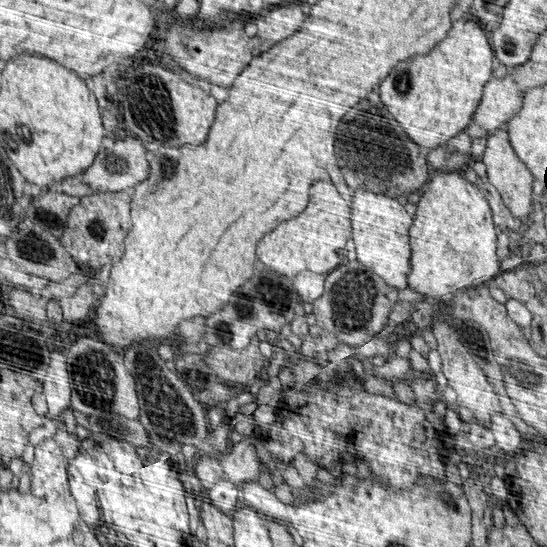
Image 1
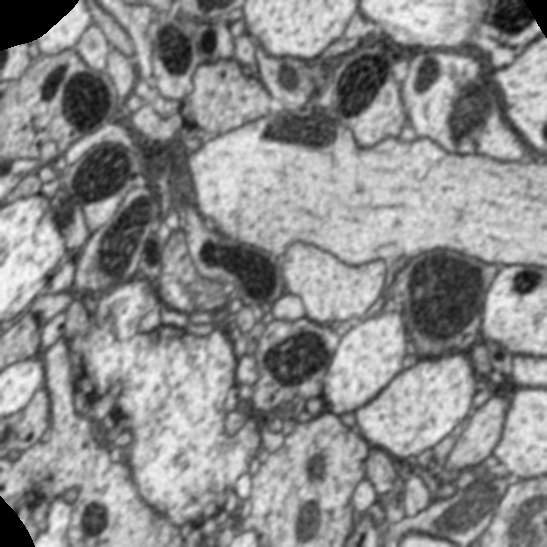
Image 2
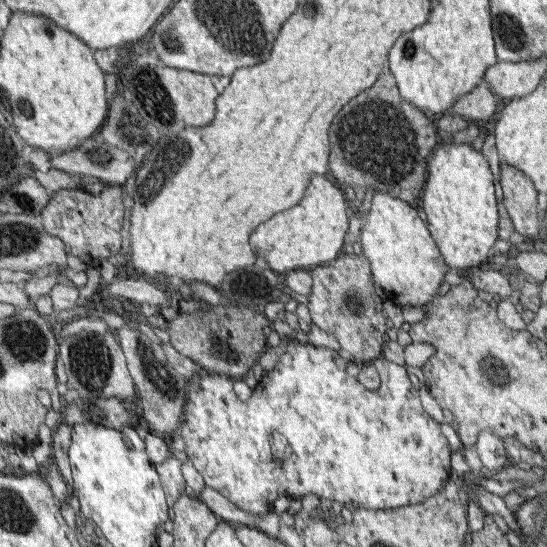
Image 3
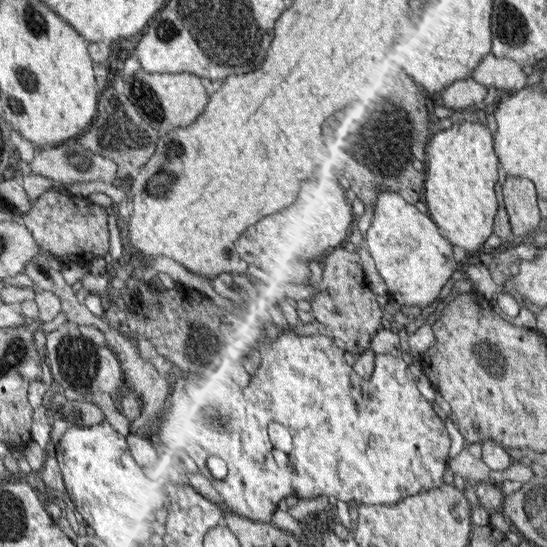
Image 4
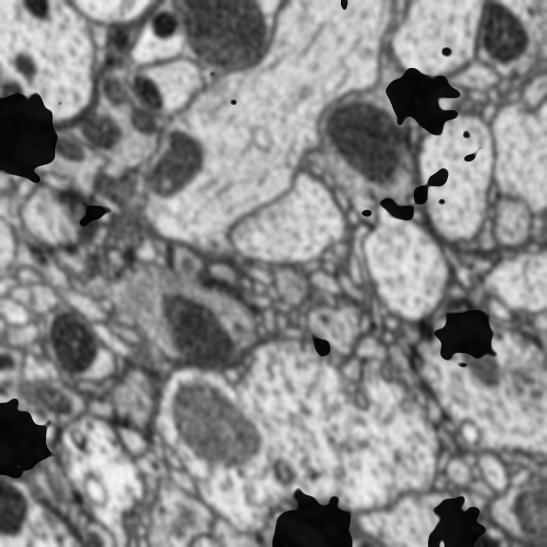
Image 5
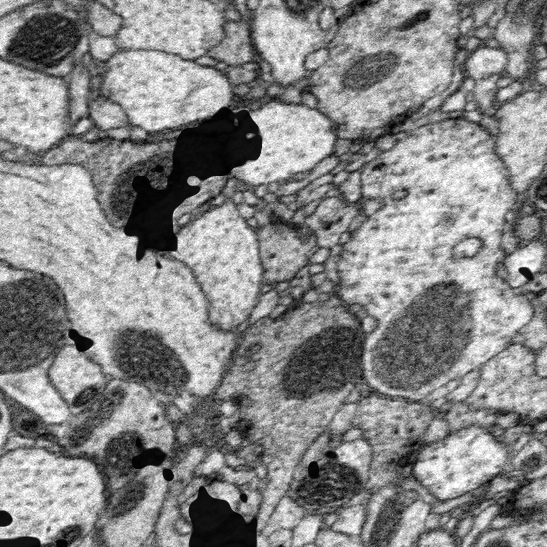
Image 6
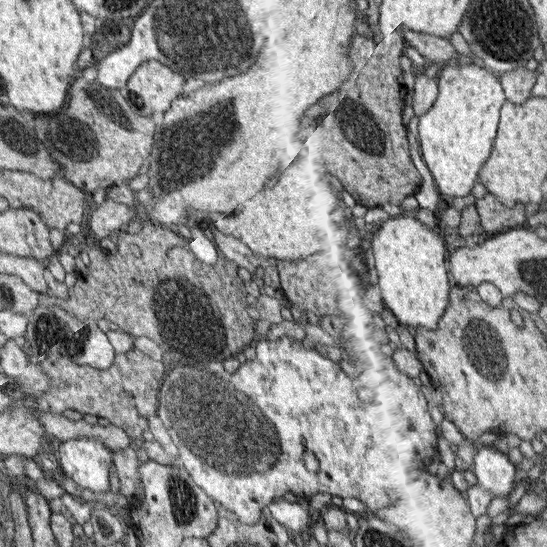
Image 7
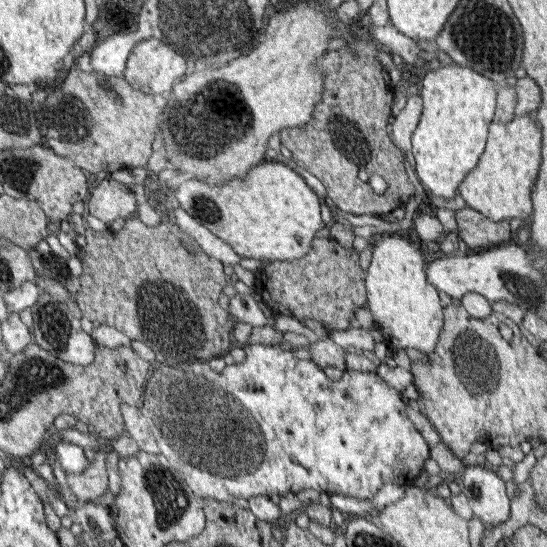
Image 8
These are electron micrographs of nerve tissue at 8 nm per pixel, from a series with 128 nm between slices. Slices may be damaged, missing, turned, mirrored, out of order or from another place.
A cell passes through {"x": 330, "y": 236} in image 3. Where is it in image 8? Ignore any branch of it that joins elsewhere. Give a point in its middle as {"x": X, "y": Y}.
{"x": 271, "y": 216}

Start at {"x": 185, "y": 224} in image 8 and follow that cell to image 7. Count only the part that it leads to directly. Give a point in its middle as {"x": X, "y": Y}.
{"x": 232, "y": 248}

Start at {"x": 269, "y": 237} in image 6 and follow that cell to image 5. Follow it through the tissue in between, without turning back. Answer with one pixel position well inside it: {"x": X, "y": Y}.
{"x": 294, "y": 286}

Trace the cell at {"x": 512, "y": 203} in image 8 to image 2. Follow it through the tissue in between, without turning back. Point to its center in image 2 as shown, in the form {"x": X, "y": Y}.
{"x": 543, "y": 433}

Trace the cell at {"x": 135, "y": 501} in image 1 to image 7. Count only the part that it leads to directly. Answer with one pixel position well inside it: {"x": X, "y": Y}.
{"x": 87, "y": 462}

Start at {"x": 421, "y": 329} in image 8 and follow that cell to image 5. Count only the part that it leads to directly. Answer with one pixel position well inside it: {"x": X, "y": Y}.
{"x": 406, "y": 262}

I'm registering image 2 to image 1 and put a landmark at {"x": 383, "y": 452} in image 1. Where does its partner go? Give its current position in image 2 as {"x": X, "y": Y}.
{"x": 170, "y": 454}

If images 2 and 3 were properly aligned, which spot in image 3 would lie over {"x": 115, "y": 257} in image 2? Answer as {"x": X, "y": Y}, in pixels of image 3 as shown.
{"x": 176, "y": 399}

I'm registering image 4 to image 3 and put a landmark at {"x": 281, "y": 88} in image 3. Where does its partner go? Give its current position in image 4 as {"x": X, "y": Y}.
{"x": 277, "y": 95}

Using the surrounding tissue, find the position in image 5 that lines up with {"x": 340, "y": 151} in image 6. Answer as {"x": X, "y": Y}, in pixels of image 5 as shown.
{"x": 398, "y": 336}

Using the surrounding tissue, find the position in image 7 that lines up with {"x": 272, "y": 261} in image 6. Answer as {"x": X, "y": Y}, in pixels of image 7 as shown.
{"x": 297, "y": 270}

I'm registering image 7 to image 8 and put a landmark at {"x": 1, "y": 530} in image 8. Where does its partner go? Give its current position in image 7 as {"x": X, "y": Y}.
{"x": 12, "y": 528}

